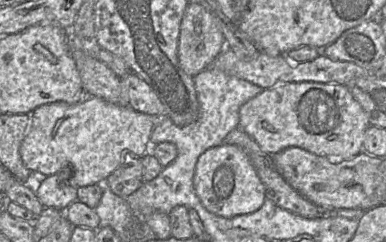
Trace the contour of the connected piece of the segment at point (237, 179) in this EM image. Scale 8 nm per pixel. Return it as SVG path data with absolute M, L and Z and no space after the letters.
M222 144L200 155L193 185L204 207L213 214L231 218L259 210L266 200L265 188L244 151L231 144Z

